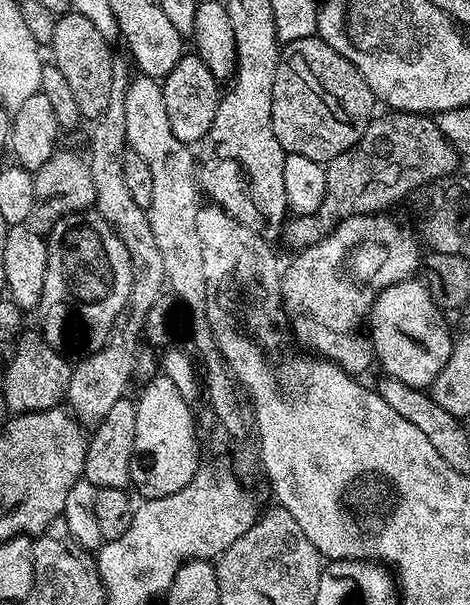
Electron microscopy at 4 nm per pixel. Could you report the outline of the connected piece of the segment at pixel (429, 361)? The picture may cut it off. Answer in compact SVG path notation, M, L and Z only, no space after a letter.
M416 280L394 283L376 297L370 310L370 340L375 360L387 376L402 379L402 383L415 389L427 390L438 371L446 367L446 359L450 359L454 333L448 330L445 314L432 298L431 288Z

